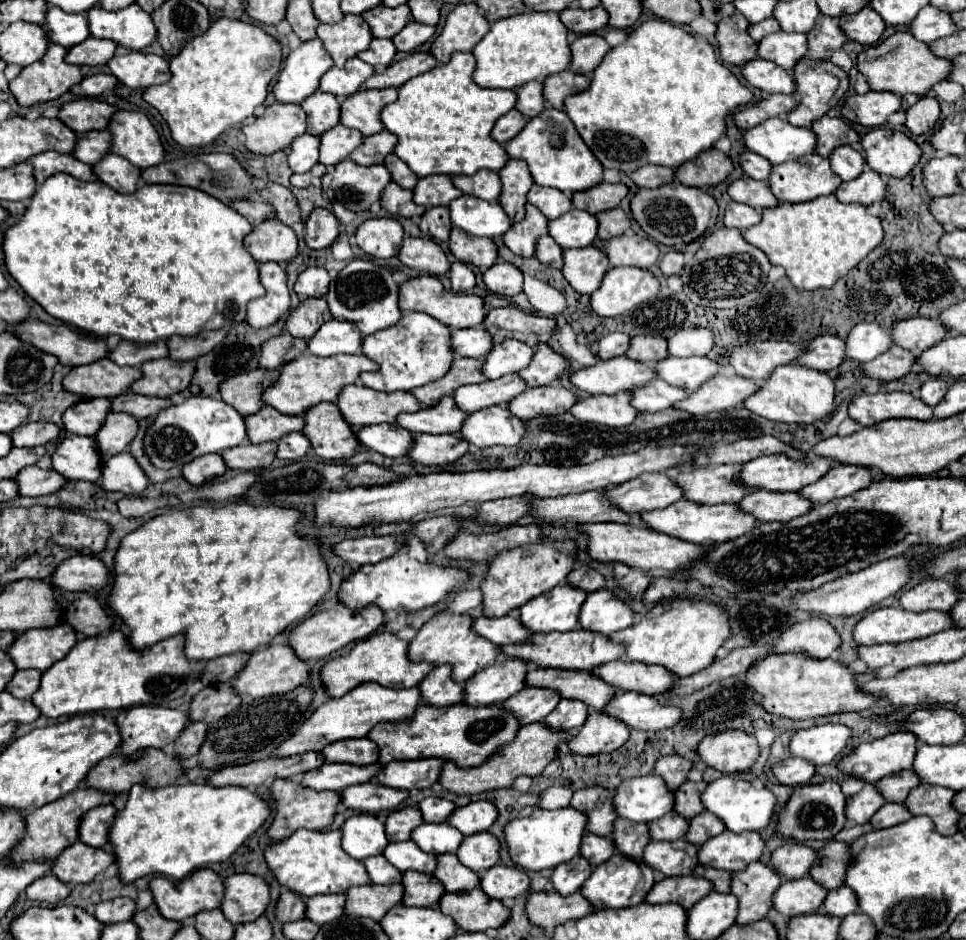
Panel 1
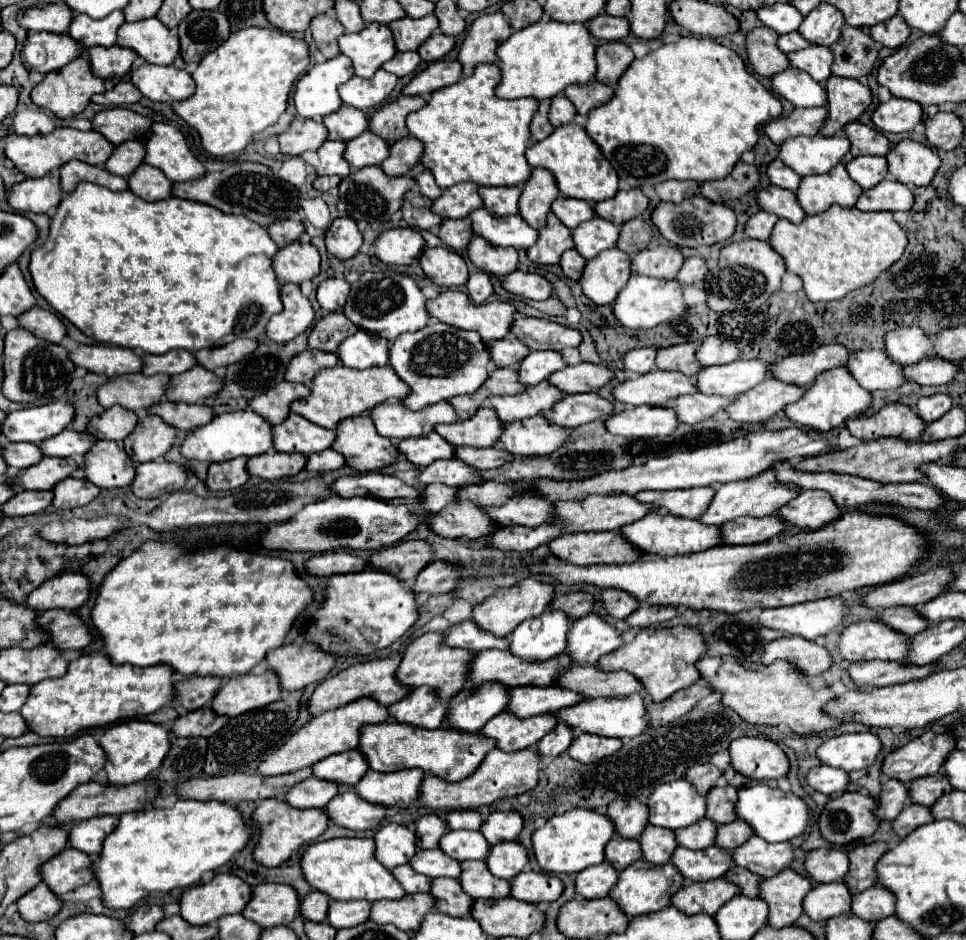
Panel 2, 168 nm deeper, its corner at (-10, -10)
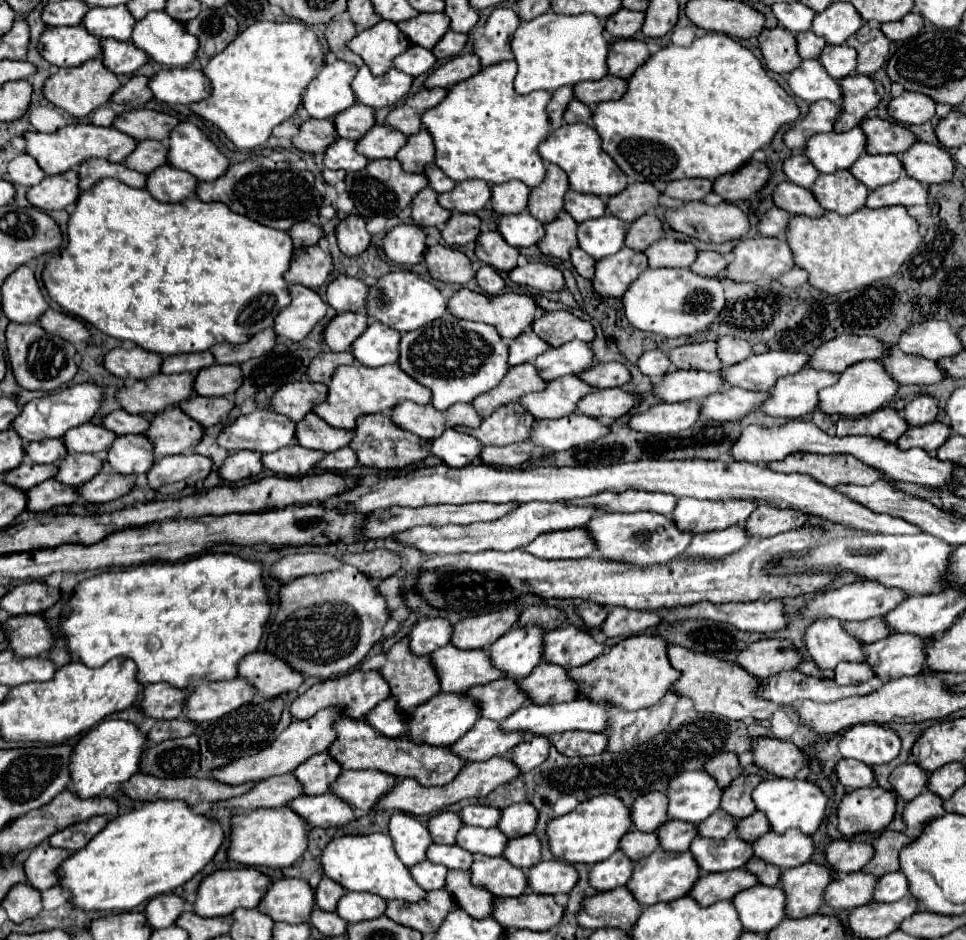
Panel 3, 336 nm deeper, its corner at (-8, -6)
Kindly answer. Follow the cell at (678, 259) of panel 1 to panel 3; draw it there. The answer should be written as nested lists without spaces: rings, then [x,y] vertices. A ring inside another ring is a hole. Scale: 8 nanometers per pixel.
[[[698,252],[698,258],[690,268],[694,272],[702,274],[702,276],[718,276],[726,266],[728,266],[728,262],[724,260],[722,254],[718,254],[718,252]]]

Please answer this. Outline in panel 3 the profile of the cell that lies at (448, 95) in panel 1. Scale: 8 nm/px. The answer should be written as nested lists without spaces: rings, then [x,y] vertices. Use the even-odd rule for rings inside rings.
[[[500,62],[494,66],[486,66],[470,80],[458,82],[450,92],[448,98],[432,108],[430,112],[424,112],[422,124],[434,138],[436,146],[436,164],[446,172],[452,180],[472,180],[480,178],[486,180],[490,186],[504,184],[508,180],[522,180],[530,188],[538,186],[544,180],[546,166],[542,158],[538,156],[538,144],[546,140],[550,134],[550,118],[546,112],[546,106],[552,98],[550,92],[532,92],[530,96],[520,96],[514,92],[514,76],[518,72],[516,62]]]

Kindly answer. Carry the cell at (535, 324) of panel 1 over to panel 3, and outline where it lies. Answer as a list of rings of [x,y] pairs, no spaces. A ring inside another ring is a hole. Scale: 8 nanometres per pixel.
[[[564,310],[546,312],[544,316],[536,318],[532,324],[532,330],[552,346],[562,346],[576,338],[582,342],[592,342],[596,336],[594,326],[590,322],[576,318],[574,314]]]

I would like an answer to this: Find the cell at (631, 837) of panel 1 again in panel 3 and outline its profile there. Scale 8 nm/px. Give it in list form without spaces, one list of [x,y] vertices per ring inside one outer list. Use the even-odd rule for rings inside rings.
[[[670,820],[658,830],[660,846],[668,852],[686,852],[690,842],[698,836],[696,824],[686,824],[682,820]]]

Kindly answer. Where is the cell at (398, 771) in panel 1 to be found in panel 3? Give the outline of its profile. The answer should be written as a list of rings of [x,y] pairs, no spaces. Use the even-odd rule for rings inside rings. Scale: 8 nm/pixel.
[[[342,770],[340,776],[330,784],[330,792],[334,792],[340,800],[350,804],[354,812],[366,814],[378,802],[382,794],[386,794],[396,784],[396,778],[386,776],[384,772],[354,772]]]

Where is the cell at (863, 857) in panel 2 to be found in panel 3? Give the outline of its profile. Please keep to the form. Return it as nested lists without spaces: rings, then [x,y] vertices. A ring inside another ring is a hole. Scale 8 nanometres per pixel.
[[[884,830],[880,834],[880,838],[874,842],[874,858],[870,860],[870,864],[864,866],[864,872],[870,872],[874,876],[884,876],[888,872],[896,872],[900,870],[900,862],[898,862],[898,854],[902,848],[906,848],[914,838],[902,834],[902,832],[894,832],[894,830]]]

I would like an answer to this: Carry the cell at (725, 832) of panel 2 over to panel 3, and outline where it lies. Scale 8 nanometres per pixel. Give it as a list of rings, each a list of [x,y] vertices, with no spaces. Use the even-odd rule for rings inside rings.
[[[756,810],[752,816],[738,820],[736,832],[742,840],[746,842],[756,842],[758,838],[762,838],[764,834],[770,832],[770,822],[766,818],[766,814],[762,814],[760,810]]]

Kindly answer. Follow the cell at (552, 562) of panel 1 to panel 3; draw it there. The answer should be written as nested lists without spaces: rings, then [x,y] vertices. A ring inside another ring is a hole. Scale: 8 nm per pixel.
[[[508,604],[504,610],[488,612],[474,618],[464,618],[454,624],[450,644],[460,650],[472,650],[472,648],[490,648],[504,632],[508,632],[514,626],[514,620],[518,618],[518,610],[514,604]]]

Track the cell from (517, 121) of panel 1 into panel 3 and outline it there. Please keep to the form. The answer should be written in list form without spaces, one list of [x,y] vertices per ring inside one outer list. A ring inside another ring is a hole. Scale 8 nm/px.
[[[574,86],[558,88],[558,92],[554,92],[554,96],[552,96],[550,104],[548,104],[548,116],[550,116],[554,128],[560,128],[564,124],[564,110],[574,100],[574,92],[572,90],[574,90]]]

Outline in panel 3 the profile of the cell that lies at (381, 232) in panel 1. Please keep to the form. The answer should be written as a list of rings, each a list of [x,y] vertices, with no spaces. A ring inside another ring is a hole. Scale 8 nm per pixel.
[[[412,224],[394,226],[382,244],[386,256],[398,264],[420,264],[428,250],[426,234],[422,228]]]

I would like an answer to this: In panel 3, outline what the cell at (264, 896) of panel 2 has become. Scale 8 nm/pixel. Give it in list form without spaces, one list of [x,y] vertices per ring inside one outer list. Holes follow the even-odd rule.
[[[282,878],[274,882],[260,900],[258,910],[274,922],[302,924],[310,920],[314,910],[314,888],[298,878]]]

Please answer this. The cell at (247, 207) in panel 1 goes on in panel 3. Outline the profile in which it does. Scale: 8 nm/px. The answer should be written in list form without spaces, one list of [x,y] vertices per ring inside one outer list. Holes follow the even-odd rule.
[[[302,222],[302,224],[294,224],[290,236],[294,240],[294,248],[304,248],[304,246],[316,246],[318,240],[324,236],[324,232],[320,226],[312,222]]]

